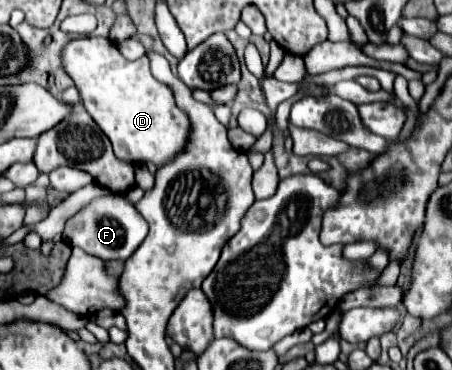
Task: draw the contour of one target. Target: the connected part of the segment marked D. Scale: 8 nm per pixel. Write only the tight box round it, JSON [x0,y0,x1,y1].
[63,37,191,167]

